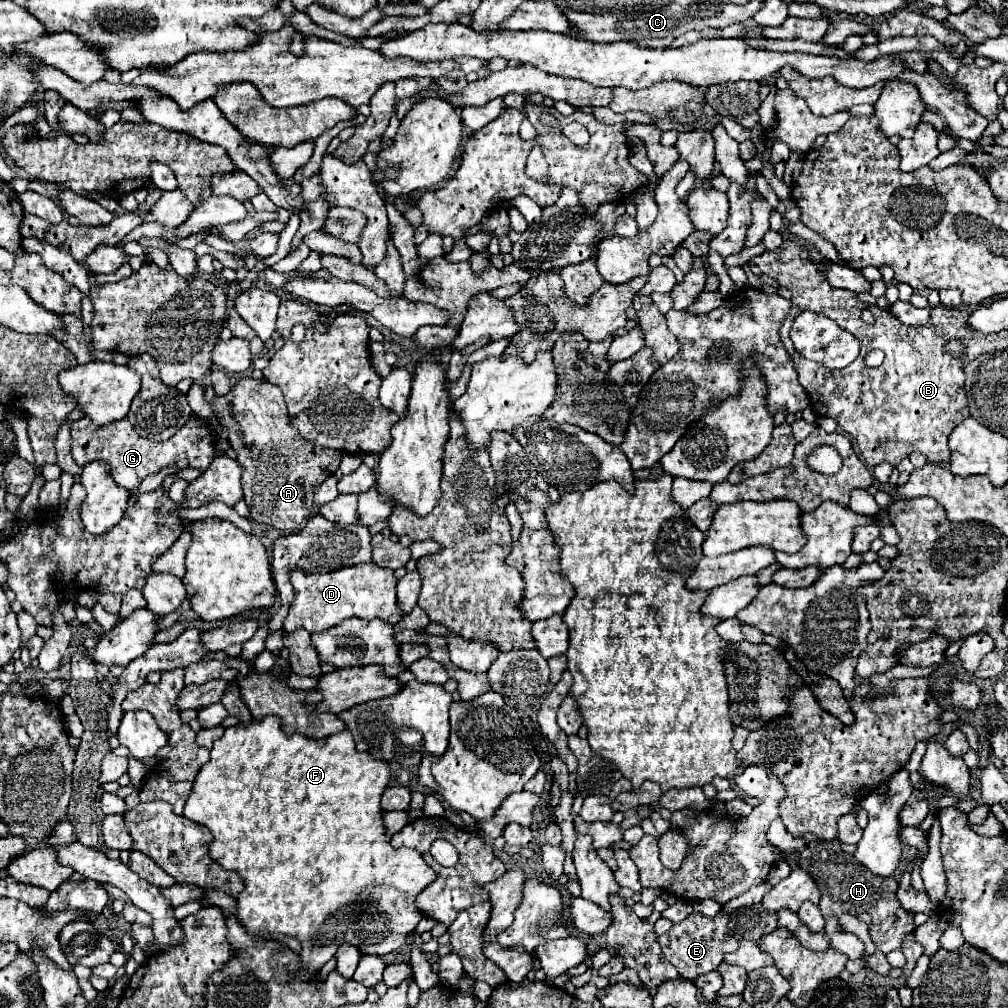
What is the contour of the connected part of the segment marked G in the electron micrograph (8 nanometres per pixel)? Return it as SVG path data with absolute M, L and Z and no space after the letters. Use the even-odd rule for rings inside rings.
M191 416L191 420L167 442L151 442L147 438L137 436L137 432L133 430L133 426L129 424L127 418L111 422L107 426L95 426L89 418L83 418L81 422L75 422L71 426L71 436L73 436L71 452L79 466L85 466L87 462L93 462L93 460L105 460L111 466L113 480L131 492L135 492L139 488L139 484L143 482L145 476L155 474L169 464L179 464L181 468L191 466L191 468L207 470L207 466L213 460L215 440L217 440L213 428L197 416Z

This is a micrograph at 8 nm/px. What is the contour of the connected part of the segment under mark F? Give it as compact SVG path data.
M261 718L259 722L249 720L249 722L239 722L235 726L225 728L225 734L213 742L211 748L211 760L201 766L193 790L185 802L185 818L203 824L211 830L215 836L209 854L215 862L219 862L225 870L235 870L239 876L245 880L245 890L237 898L237 918L245 926L249 934L257 932L283 932L289 936L299 938L303 944L301 952L301 962L305 962L311 970L321 970L321 966L333 958L335 950L341 944L353 944L363 950L363 954L375 954L375 956L385 956L393 950L397 950L405 938L415 932L419 920L423 918L421 910L415 906L415 898L425 886L429 886L437 874L433 868L423 860L423 856L417 850L411 848L393 848L391 842L385 838L385 822L383 822L383 808L381 808L381 796L389 788L391 782L391 770L387 760L371 758L365 752L359 752L355 748L355 740L349 730L343 730L339 734L327 736L323 740L313 740L313 738L303 738L301 734L283 734L281 730L281 720L279 718Z

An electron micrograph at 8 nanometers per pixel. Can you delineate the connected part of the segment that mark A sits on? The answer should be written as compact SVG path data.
M243 376L229 394L213 398L213 412L227 428L229 444L243 468L241 482L253 522L269 524L283 534L299 532L315 508L311 488L337 472L343 452L303 440L289 422L283 392L267 380Z

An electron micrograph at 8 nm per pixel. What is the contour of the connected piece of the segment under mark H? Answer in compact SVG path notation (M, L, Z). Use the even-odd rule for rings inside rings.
M829 840L829 842L809 842L805 846L805 850L799 852L797 862L803 870L807 870L821 892L821 906L825 904L823 916L835 916L839 918L841 914L855 914L855 912L867 912L873 916L871 922L871 940L875 942L877 950L887 954L891 950L901 950L901 944L905 940L907 934L911 934L915 930L913 926L913 914L907 914L907 910L903 910L903 906L899 906L899 900L895 898L895 890L899 886L897 878L875 878L875 874L871 874L869 870L863 870L863 866L859 866L859 862L855 862L853 854L843 852L843 848L839 846L839 840Z

